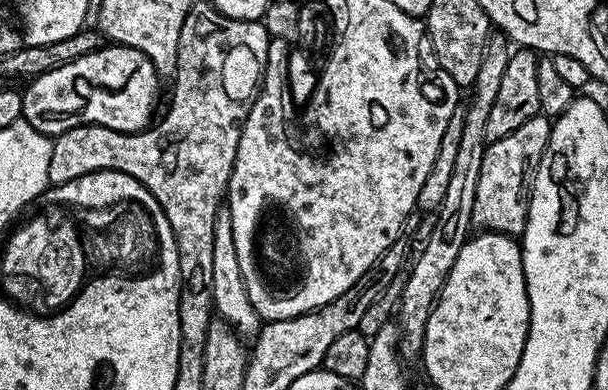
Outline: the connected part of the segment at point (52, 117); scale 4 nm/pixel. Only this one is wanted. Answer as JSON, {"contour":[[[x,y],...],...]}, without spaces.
{"contour":[[[103,44],[98,50],[72,62],[60,62],[57,68],[30,79],[26,83],[27,90],[22,91],[22,121],[48,136],[78,126],[104,126],[120,130],[122,134],[133,134],[152,125],[151,113],[159,98],[159,85],[159,73],[145,52]]]}

